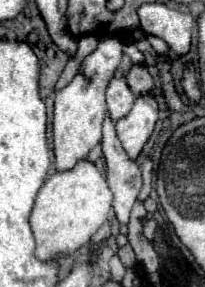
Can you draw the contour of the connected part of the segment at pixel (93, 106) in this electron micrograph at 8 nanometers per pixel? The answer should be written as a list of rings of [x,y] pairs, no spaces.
[[[104,37],[94,53],[90,53],[82,65],[78,75],[68,83],[64,89],[60,89],[54,95],[54,121],[52,121],[52,133],[54,133],[54,167],[56,171],[70,171],[74,165],[88,157],[88,153],[100,143],[102,139],[102,121],[106,115],[106,101],[104,91],[108,87],[108,81],[114,75],[114,69],[118,67],[122,59],[122,43],[118,37]]]

